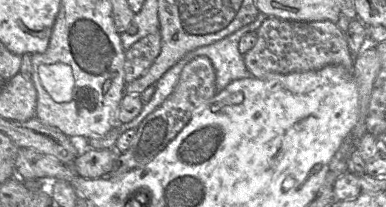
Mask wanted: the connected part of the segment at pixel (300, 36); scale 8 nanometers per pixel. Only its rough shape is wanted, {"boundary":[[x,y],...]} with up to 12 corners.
{"boundary":[[266,17],[243,55],[254,77],[353,68],[331,21]]}

